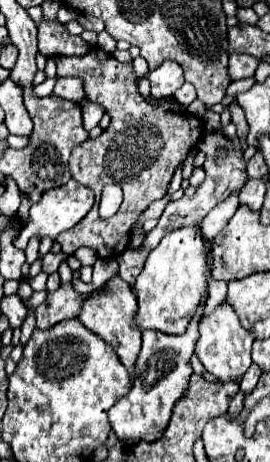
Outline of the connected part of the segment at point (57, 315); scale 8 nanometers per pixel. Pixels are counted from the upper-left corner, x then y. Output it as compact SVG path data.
M65 262L59 268L59 276L61 276L59 290L49 292L47 300L35 308L35 324L39 330L47 330L63 320L75 318L83 306L85 298L69 286L71 270Z

